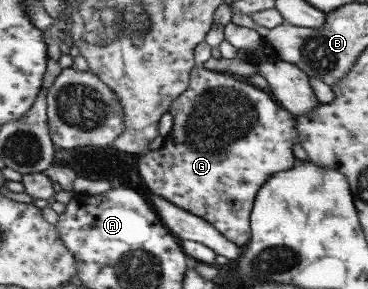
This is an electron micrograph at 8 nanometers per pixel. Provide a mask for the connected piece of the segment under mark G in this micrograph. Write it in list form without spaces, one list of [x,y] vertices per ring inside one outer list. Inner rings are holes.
[[[194,66],[189,70],[186,90],[169,104],[167,113],[173,118],[173,125],[172,128],[170,128],[170,132],[164,136],[163,143],[159,148],[138,156],[138,172],[140,172],[140,176],[142,176],[142,182],[148,186],[149,193],[160,196],[162,200],[174,204],[174,206],[180,208],[180,210],[184,210],[184,212],[188,212],[188,214],[200,218],[210,226],[213,226],[220,234],[223,234],[226,240],[242,248],[243,245],[250,240],[249,215],[257,190],[262,187],[262,184],[266,183],[266,179],[270,175],[286,170],[295,163],[296,158],[293,156],[291,148],[292,145],[295,142],[299,142],[299,140],[295,129],[294,115],[280,108],[266,90],[254,87],[247,79],[232,76],[231,74],[217,73],[204,69],[203,66]]]

